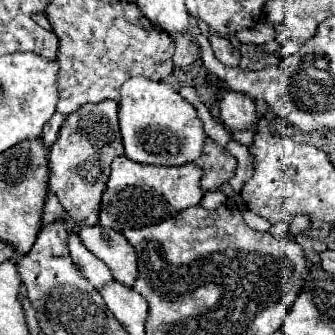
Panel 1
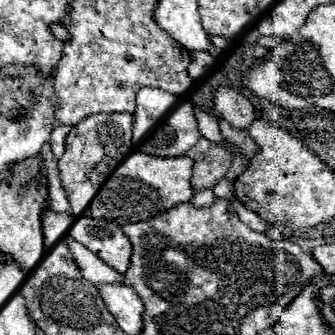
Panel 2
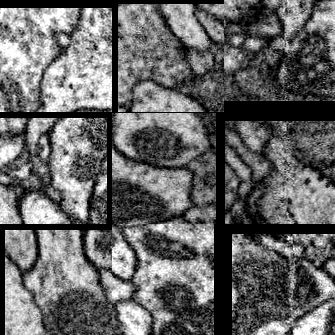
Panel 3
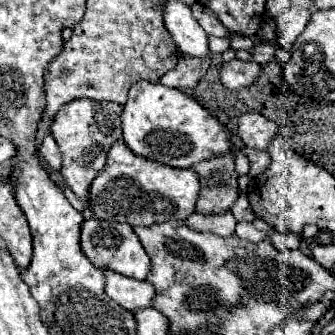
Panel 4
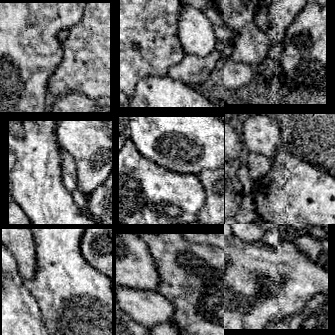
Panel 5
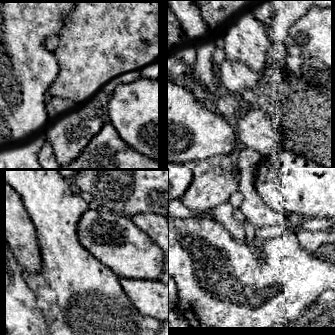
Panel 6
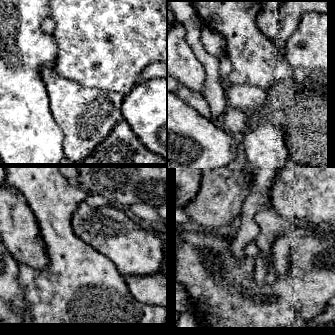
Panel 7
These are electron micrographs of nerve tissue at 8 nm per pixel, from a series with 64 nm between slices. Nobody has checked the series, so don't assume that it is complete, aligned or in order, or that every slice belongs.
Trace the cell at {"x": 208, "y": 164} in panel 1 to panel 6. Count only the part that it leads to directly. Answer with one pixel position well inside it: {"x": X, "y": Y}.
{"x": 216, "y": 175}

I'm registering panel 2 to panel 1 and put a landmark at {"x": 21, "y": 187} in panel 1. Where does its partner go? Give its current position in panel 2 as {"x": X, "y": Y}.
{"x": 30, "y": 195}

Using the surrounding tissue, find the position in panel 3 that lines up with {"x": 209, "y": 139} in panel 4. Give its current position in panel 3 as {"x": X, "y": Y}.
{"x": 201, "y": 140}

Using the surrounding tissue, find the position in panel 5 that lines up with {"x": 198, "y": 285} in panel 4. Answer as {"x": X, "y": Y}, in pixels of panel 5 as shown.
{"x": 202, "y": 295}

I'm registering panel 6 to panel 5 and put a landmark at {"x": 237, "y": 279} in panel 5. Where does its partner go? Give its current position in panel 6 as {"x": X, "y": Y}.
{"x": 243, "y": 272}

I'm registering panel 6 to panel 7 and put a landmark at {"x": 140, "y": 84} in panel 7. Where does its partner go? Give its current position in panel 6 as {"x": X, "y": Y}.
{"x": 128, "y": 84}

